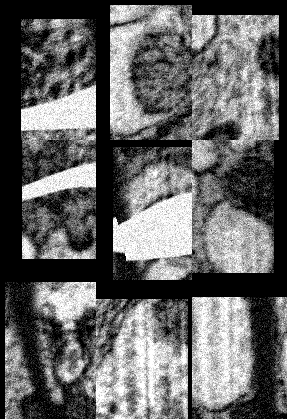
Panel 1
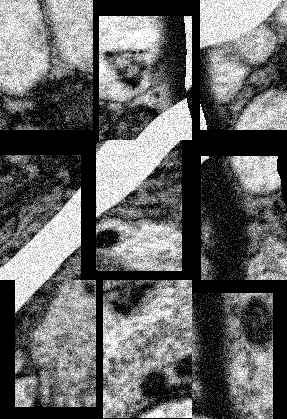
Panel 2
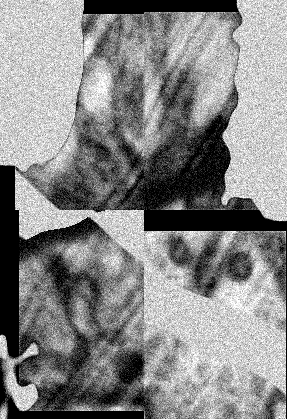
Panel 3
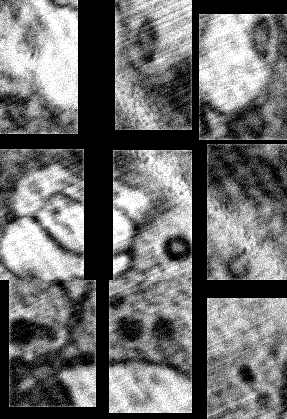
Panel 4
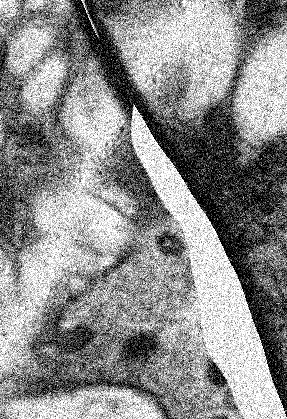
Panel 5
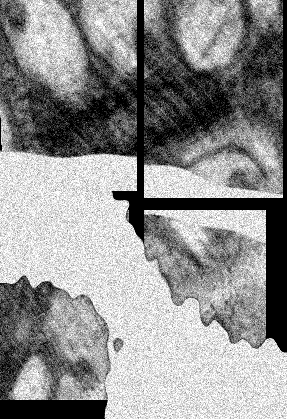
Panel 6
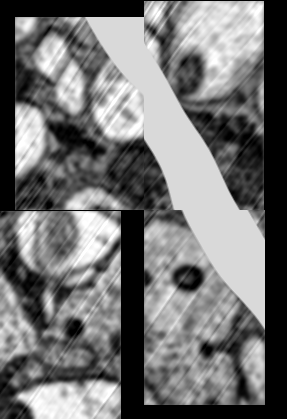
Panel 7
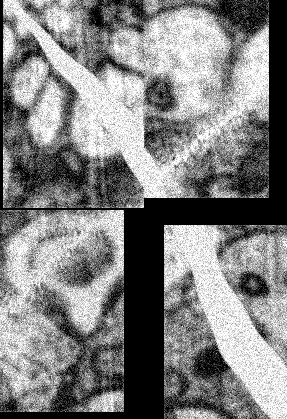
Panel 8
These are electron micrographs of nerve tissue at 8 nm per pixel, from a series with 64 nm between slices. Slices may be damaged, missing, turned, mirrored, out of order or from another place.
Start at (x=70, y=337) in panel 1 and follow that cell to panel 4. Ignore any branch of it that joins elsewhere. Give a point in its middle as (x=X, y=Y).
(x=76, y=287)

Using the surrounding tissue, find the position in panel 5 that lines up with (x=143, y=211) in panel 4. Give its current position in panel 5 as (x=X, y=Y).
(x=133, y=208)

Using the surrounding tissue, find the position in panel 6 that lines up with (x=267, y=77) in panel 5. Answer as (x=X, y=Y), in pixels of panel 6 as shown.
(x=47, y=16)

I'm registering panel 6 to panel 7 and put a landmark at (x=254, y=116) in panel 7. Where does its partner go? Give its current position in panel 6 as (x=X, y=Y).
(x=92, y=96)

